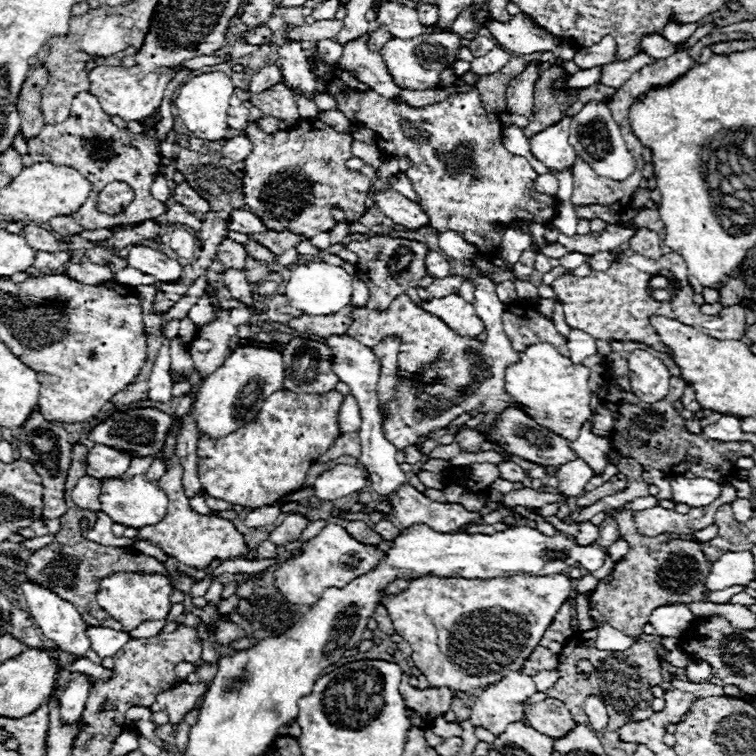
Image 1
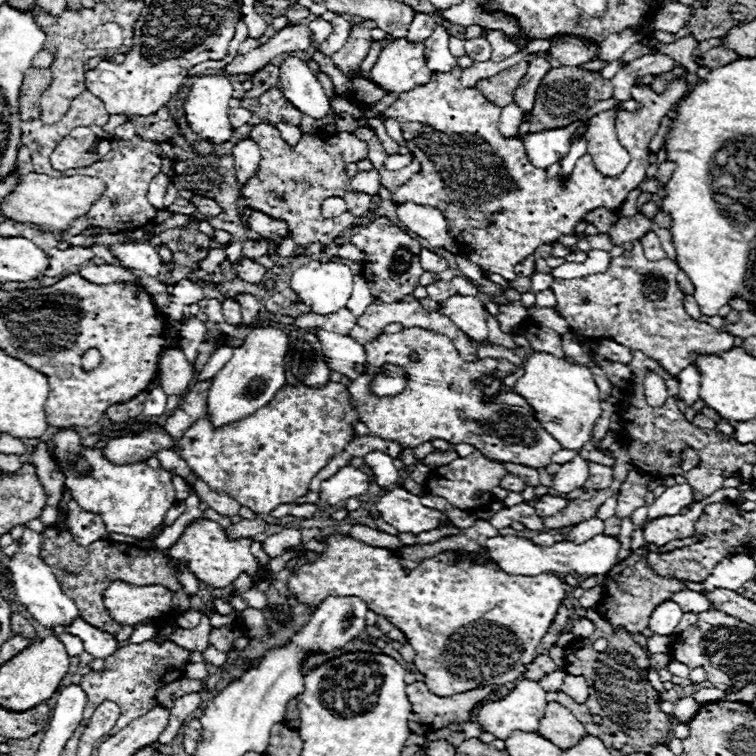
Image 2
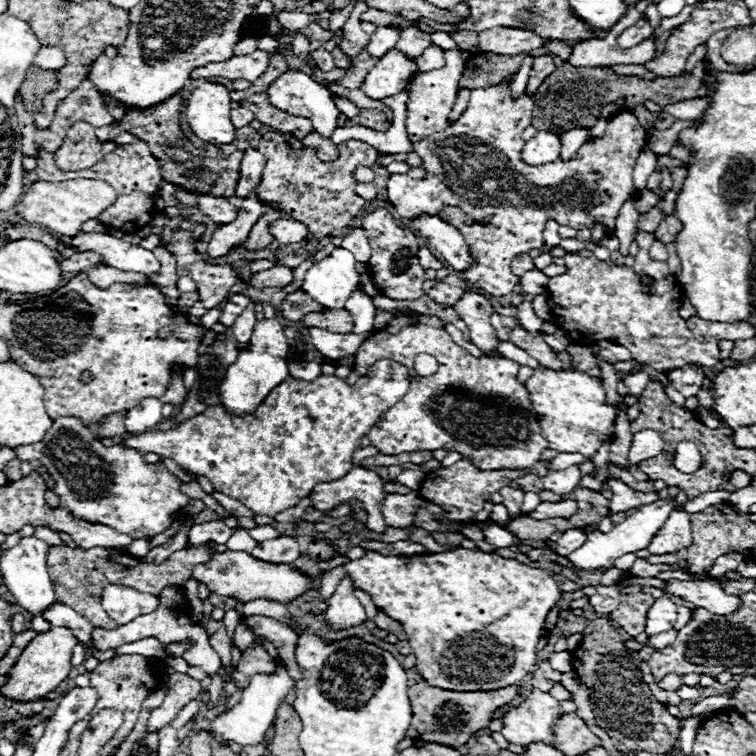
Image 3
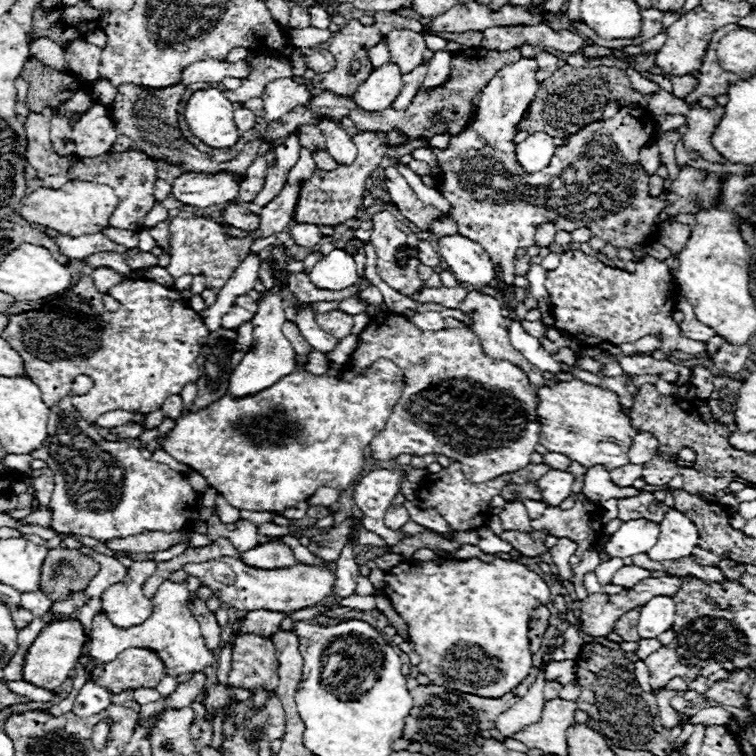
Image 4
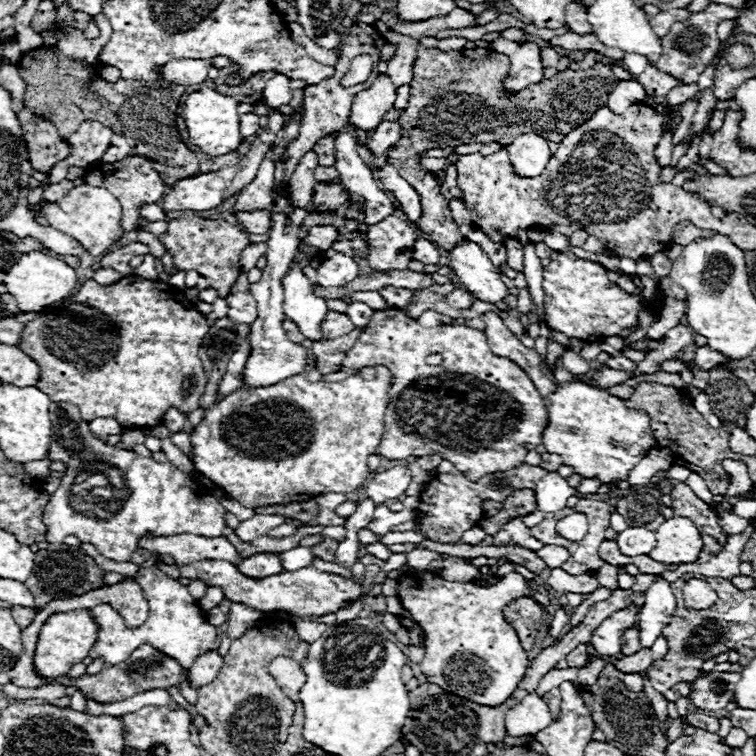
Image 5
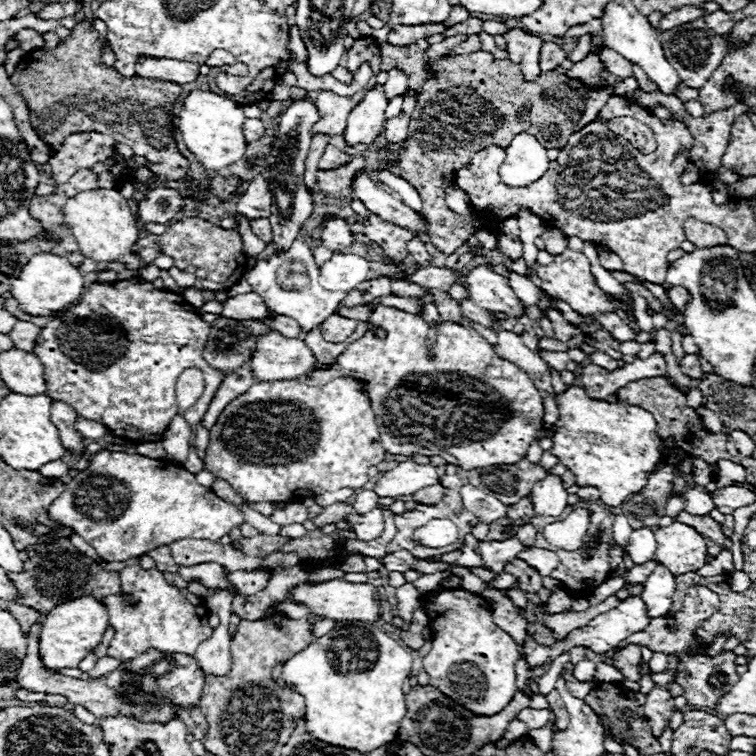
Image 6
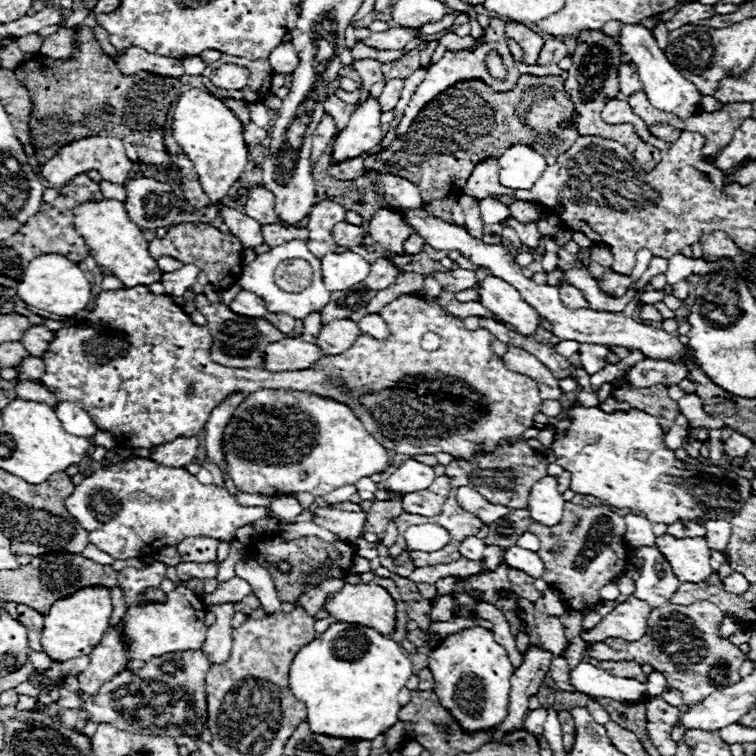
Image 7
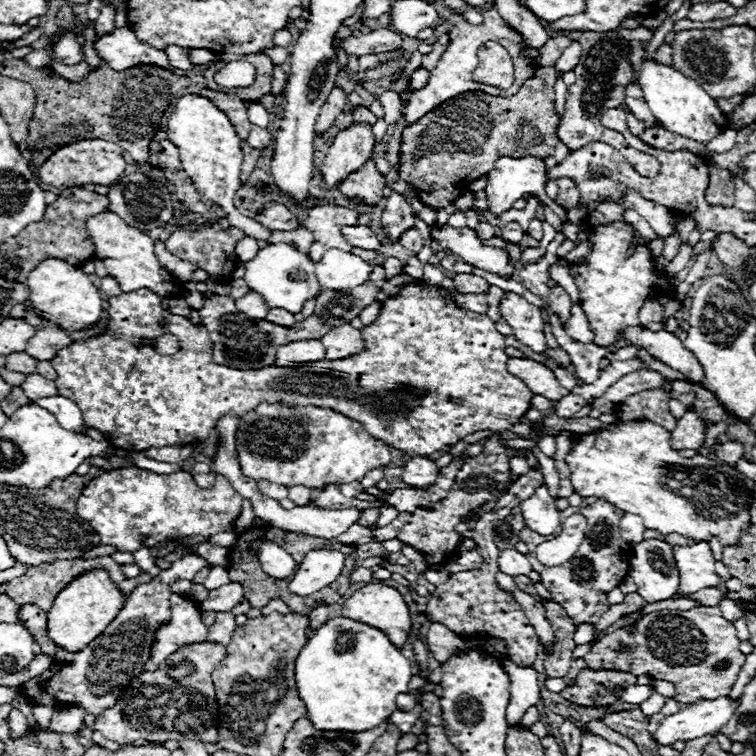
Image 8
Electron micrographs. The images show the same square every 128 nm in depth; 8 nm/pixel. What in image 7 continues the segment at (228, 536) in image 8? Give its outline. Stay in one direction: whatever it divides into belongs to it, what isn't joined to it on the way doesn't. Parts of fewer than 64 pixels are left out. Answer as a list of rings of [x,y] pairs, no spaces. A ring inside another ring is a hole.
[[[190,537],[178,544],[182,562],[216,562],[216,548],[220,540],[208,537]]]

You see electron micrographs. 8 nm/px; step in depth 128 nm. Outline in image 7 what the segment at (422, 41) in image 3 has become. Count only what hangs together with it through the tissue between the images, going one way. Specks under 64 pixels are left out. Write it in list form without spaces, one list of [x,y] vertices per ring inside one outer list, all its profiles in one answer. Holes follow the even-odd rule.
[[[390,80],[384,86],[384,92],[380,96],[380,108],[382,108],[382,112],[388,112],[388,110],[396,108],[396,102],[400,100],[402,86],[404,86],[404,80]]]

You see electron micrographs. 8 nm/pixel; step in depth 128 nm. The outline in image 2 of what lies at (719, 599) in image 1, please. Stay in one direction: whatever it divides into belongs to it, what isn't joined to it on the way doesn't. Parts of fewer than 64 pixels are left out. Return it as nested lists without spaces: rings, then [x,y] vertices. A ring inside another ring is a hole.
[[[682,590],[682,592],[676,592],[670,596],[670,600],[674,600],[682,610],[684,614],[686,612],[702,612],[702,610],[708,610],[710,604],[708,600],[700,594],[700,592],[692,592],[692,590]]]

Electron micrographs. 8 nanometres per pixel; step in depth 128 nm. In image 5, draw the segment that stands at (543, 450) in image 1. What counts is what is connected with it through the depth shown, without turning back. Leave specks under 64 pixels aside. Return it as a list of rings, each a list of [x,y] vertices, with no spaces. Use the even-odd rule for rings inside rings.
[[[376,310],[342,362],[344,370],[360,370],[368,366],[386,366],[394,376],[388,390],[392,406],[386,406],[384,436],[378,446],[378,454],[388,460],[438,454],[444,460],[450,460],[468,480],[478,480],[488,472],[520,466],[526,454],[542,442],[542,430],[548,426],[544,398],[538,394],[536,386],[520,366],[490,352],[486,334],[480,330],[450,324],[424,328],[418,324],[418,320],[406,316],[402,310]],[[432,352],[442,354],[444,362],[440,366],[428,366],[424,362],[424,358]]]

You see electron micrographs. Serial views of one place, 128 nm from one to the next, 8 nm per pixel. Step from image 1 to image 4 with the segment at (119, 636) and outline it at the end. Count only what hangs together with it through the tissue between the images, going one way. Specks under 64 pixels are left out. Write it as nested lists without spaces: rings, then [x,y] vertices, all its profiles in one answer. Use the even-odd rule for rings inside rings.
[[[22,592],[20,606],[30,610],[34,616],[44,616],[50,610],[52,600],[48,600],[42,592]]]

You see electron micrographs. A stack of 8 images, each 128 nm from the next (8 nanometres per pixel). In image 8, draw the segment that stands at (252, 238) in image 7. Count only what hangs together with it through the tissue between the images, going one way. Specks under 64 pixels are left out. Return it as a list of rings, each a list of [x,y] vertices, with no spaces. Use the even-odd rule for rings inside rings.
[[[186,94],[182,96],[174,112],[168,120],[168,140],[178,148],[180,162],[188,178],[194,182],[198,194],[202,194],[208,200],[214,200],[216,206],[222,206],[222,210],[228,214],[228,222],[234,228],[244,230],[246,236],[252,236],[256,240],[268,240],[272,230],[262,226],[260,222],[242,216],[234,204],[232,198],[236,190],[240,188],[240,166],[242,166],[242,150],[240,150],[240,138],[234,132],[234,126],[230,124],[228,116],[218,110],[208,98],[198,94]]]

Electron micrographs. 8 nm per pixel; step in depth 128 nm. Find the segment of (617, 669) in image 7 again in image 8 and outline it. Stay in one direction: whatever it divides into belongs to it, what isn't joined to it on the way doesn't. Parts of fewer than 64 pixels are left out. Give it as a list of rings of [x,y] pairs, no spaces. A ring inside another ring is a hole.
[[[582,670],[576,678],[574,684],[564,688],[560,692],[562,698],[578,704],[578,706],[592,706],[594,704],[606,704],[614,700],[612,692],[614,686],[618,684],[636,684],[636,678],[630,676],[628,672],[610,672],[610,670],[600,670],[600,672],[590,672]]]

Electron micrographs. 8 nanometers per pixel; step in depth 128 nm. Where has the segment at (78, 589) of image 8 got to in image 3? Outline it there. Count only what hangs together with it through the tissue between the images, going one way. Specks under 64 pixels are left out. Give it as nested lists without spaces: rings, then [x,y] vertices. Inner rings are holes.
[[[54,626],[48,632],[40,632],[28,646],[26,650],[20,654],[18,662],[14,664],[14,668],[10,670],[8,676],[8,684],[2,686],[2,694],[10,696],[12,700],[40,700],[46,694],[50,694],[52,690],[56,690],[56,686],[60,682],[64,682],[72,670],[72,650],[74,646],[80,644],[78,638],[72,634],[70,628],[64,626]]]

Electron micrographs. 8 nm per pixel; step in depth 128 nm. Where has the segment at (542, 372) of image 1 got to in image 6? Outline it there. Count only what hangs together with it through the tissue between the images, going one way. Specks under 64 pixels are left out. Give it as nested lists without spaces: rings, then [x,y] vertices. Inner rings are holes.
[[[570,386],[566,392],[556,396],[560,418],[554,424],[554,446],[550,452],[560,458],[560,462],[576,476],[578,486],[594,486],[600,490],[600,500],[608,506],[620,506],[626,502],[630,494],[640,494],[646,484],[648,476],[656,470],[658,460],[662,458],[662,438],[656,432],[656,420],[650,412],[638,406],[628,404],[608,404],[606,400],[590,400],[584,388]]]

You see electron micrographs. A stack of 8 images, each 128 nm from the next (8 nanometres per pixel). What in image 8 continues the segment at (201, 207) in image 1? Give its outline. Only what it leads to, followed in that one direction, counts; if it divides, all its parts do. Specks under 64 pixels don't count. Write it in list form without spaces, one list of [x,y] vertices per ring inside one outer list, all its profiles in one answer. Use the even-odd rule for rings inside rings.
[[[302,226],[302,228],[298,228],[298,230],[294,230],[294,232],[272,232],[270,244],[278,244],[278,242],[292,244],[292,246],[296,246],[302,254],[308,256],[314,238],[312,238],[312,232]]]

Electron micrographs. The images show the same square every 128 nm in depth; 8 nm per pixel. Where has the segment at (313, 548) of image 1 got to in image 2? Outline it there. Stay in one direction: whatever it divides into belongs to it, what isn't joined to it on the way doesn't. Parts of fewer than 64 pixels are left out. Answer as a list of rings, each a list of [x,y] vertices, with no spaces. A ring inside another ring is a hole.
[[[332,534],[324,542],[326,552],[320,554],[316,562],[304,564],[290,578],[288,586],[292,594],[310,606],[318,606],[328,596],[358,596],[370,610],[386,616],[406,634],[408,644],[416,650],[416,656],[462,656],[462,660],[414,660],[418,672],[424,674],[426,686],[430,692],[438,692],[438,696],[452,696],[454,692],[484,688],[486,684],[500,686],[524,676],[536,658],[538,644],[550,628],[558,606],[566,598],[566,584],[554,574],[512,576],[502,572],[502,568],[498,568],[492,560],[480,558],[474,562],[470,552],[456,556],[452,550],[446,550],[434,558],[422,560],[414,570],[406,572],[394,552],[386,548],[374,548],[338,534]]]

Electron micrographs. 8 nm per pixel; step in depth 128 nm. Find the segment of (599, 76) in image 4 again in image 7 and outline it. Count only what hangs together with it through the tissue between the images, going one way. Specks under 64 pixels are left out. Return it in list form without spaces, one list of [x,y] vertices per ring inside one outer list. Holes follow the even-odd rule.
[[[414,48],[396,62],[386,62],[382,64],[382,74],[384,82],[394,80],[394,78],[407,79],[415,70],[420,68],[420,50]],[[522,74],[516,88],[510,92],[494,92],[490,86],[482,84],[480,80],[470,80],[456,84],[436,100],[432,100],[414,120],[406,136],[396,138],[382,154],[382,162],[388,174],[402,176],[410,180],[412,184],[418,186],[424,210],[430,216],[436,216],[440,220],[452,222],[450,220],[450,208],[458,200],[458,192],[464,186],[464,182],[470,178],[474,166],[482,162],[486,156],[490,158],[500,158],[502,152],[514,144],[526,144],[534,148],[540,154],[554,154],[560,156],[564,154],[572,144],[574,144],[574,132],[572,130],[562,130],[560,122],[568,120],[574,114],[572,102],[566,98],[562,92],[564,78],[562,76],[532,76],[532,74]]]

